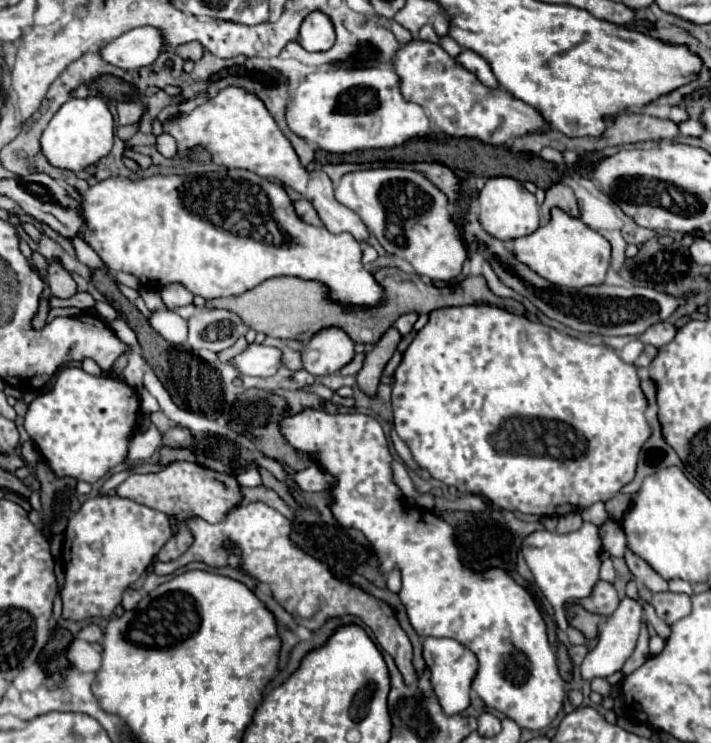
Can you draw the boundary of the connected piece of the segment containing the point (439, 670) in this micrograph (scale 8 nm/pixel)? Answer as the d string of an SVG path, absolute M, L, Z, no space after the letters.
M426 637L424 639L424 659L432 671L432 687L434 687L434 693L438 697L444 713L446 715L462 713L470 705L470 687L472 687L472 679L476 677L476 671L478 671L476 655L454 639Z

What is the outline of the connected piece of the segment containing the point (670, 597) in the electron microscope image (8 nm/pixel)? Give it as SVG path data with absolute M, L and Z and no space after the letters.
M670 591L654 593L652 607L666 625L674 625L682 617L690 615L690 597L684 593L670 593Z

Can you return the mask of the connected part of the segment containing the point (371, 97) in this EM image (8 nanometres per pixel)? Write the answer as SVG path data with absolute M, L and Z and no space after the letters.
M368 67L368 69L334 69L334 71L316 71L310 73L288 99L286 105L286 123L302 139L318 143L320 149L328 153L354 153L368 149L392 149L404 145L412 139L424 139L434 135L434 127L426 117L422 107L408 105L402 99L398 87L398 75L392 67Z

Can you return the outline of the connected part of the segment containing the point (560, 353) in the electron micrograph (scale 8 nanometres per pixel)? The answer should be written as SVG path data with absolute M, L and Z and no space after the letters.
M466 305L466 307L444 307L430 313L428 325L418 331L416 339L402 357L400 367L394 373L396 383L392 387L392 409L394 429L398 437L408 445L414 461L426 469L434 479L456 487L460 493L478 493L510 511L534 513L534 515L566 515L568 509L586 509L596 501L612 499L626 483L634 479L636 461L642 445L652 435L652 429L644 417L648 407L646 395L642 393L636 367L624 363L618 353L606 345L592 345L582 339L558 333L556 329L528 321L522 315L512 315L506 309L490 305Z

